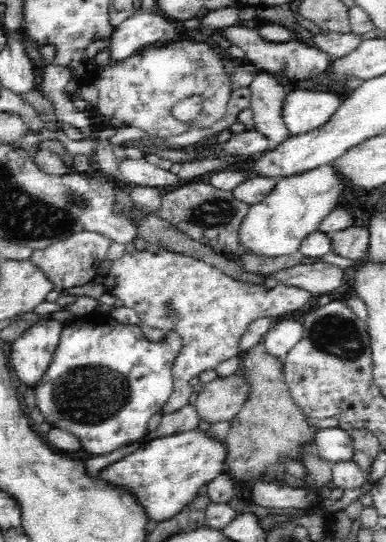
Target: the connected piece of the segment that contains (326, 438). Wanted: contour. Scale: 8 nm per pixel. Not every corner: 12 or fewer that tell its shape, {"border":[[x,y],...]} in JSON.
{"border":[[339,427],[316,430],[318,456],[329,462],[353,459],[353,439]]}

